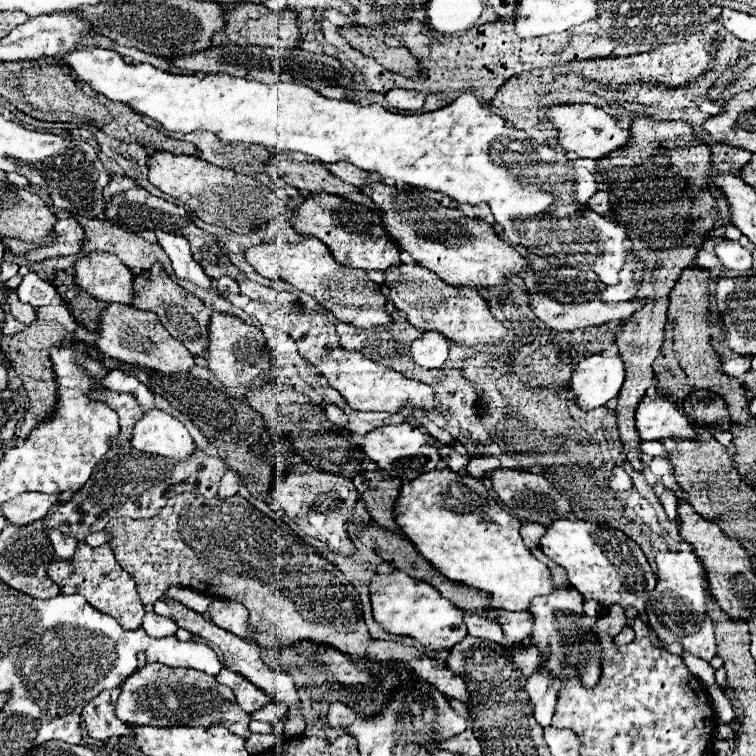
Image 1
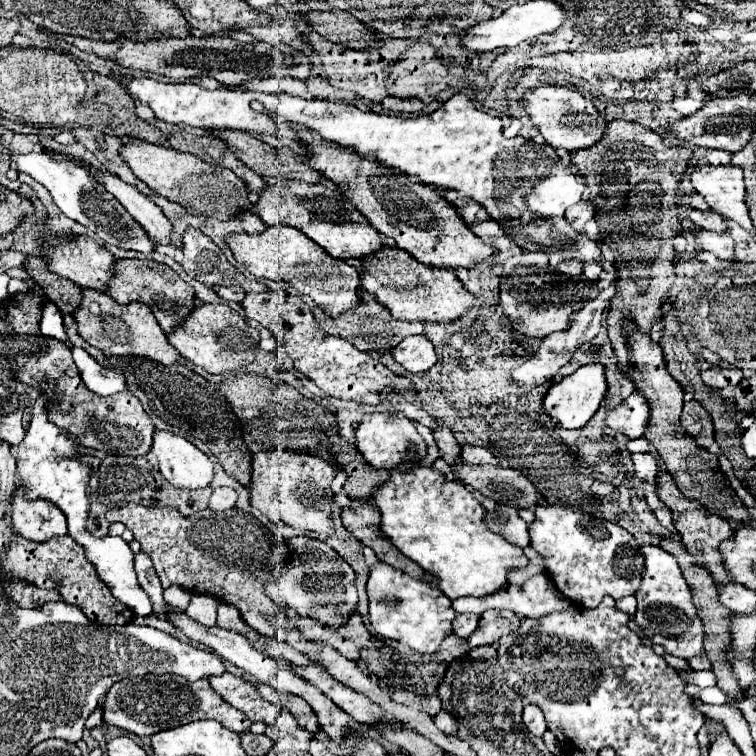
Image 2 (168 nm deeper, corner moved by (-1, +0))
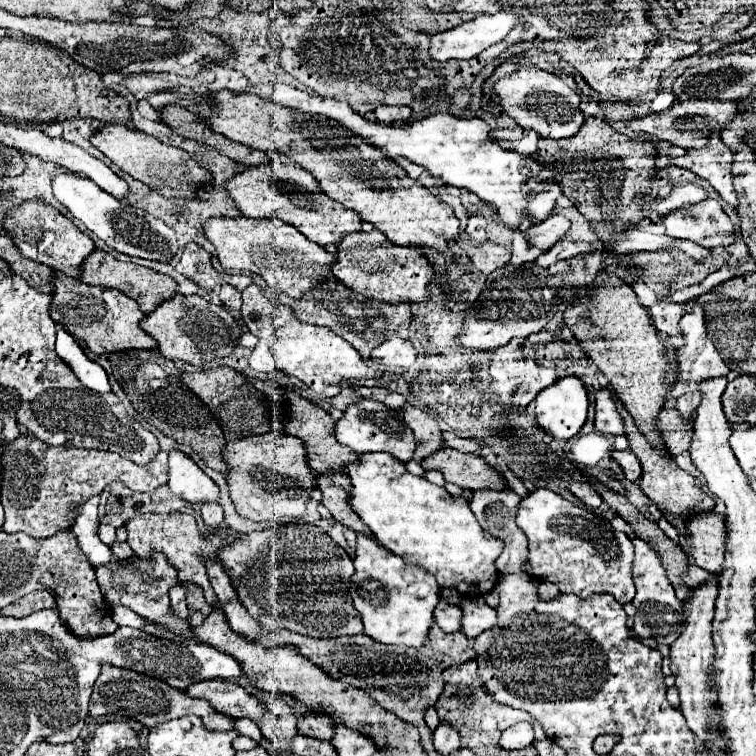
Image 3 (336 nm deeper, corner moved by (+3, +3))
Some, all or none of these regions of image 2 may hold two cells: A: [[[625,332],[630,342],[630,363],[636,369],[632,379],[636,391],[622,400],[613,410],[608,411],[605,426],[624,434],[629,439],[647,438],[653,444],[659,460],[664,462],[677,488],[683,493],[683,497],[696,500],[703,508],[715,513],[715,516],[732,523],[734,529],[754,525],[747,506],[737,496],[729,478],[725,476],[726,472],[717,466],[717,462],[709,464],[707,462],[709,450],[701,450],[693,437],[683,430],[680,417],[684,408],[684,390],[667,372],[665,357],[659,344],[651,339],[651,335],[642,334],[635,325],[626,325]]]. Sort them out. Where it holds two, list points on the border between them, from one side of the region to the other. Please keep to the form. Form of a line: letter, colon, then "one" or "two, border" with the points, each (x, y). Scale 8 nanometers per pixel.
A: two, border (636, 391), (640, 391), (650, 405), (650, 416), (643, 433), (644, 436)

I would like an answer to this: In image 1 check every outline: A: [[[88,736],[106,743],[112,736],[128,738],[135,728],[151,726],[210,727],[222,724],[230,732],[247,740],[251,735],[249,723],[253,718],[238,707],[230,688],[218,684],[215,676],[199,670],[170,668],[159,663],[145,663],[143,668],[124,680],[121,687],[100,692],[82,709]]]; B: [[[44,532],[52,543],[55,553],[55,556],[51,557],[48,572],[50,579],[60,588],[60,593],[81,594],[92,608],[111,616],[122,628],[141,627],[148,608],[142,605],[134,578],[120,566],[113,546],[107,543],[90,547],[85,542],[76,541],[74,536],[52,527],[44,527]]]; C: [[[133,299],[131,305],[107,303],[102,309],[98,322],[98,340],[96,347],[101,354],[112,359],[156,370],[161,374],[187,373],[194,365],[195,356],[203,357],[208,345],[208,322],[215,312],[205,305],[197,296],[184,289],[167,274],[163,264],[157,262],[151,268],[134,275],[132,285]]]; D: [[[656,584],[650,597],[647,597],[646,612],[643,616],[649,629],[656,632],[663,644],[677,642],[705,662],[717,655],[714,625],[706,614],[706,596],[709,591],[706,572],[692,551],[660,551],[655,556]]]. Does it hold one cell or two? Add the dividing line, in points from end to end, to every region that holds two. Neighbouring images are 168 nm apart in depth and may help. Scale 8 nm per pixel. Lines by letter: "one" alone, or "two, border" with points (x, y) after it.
A: two, border (120, 687), (114, 704), (114, 714), (133, 730)
B: two, border (78, 542), (73, 553), (67, 558), (55, 556)
C: two, border (130, 305), (138, 309), (152, 311), (161, 325), (194, 356)
D: one

